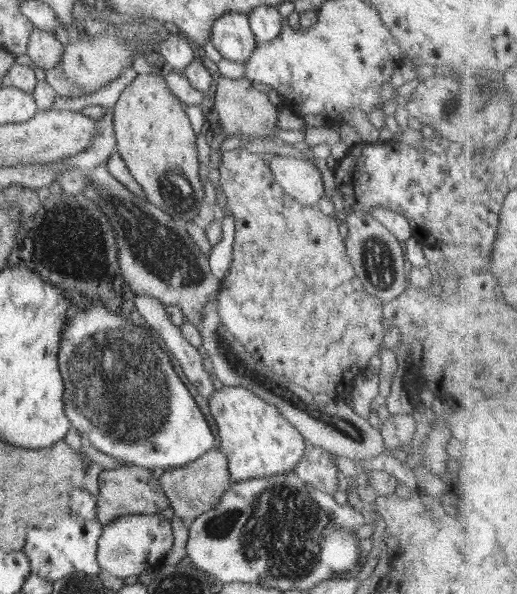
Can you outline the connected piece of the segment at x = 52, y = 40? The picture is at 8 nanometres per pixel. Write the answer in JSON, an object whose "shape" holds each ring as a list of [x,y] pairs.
{"shape":[[[35,28],[27,45],[26,54],[35,66],[47,71],[54,68],[61,60],[64,45],[64,40],[60,36]]]}

